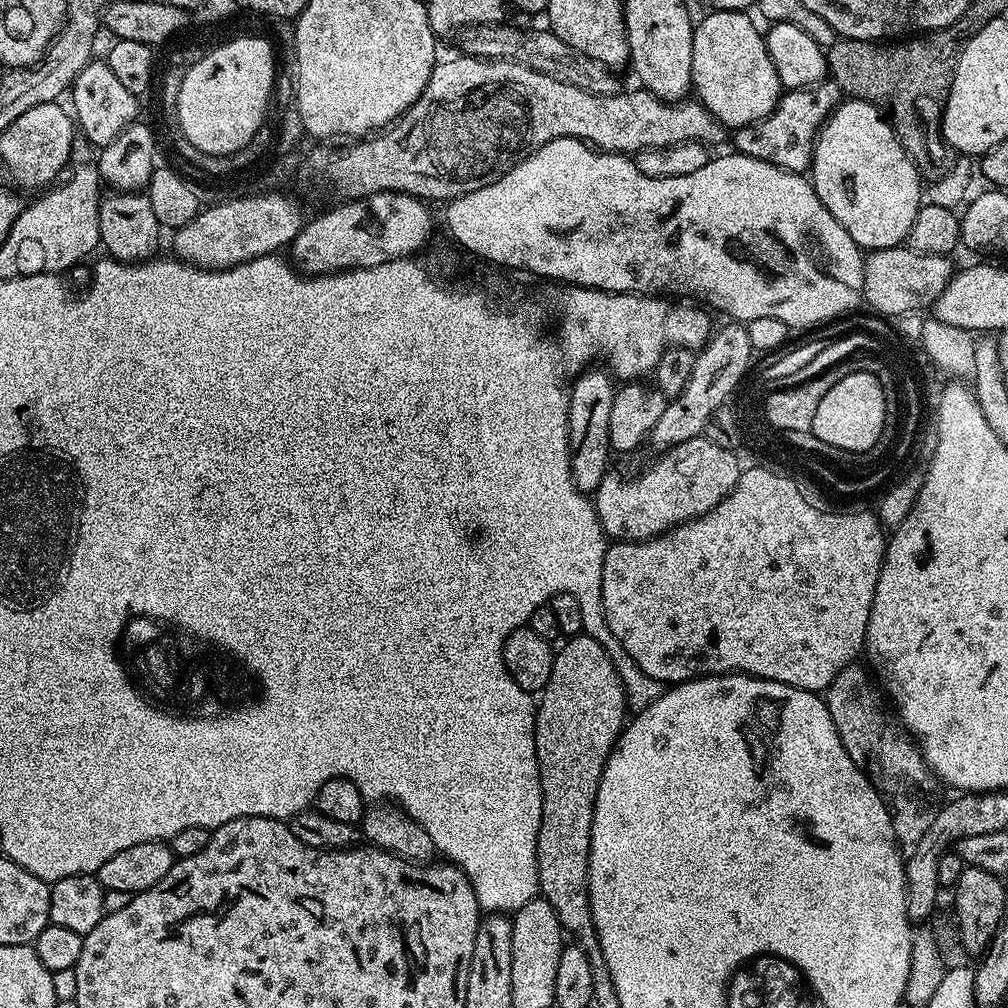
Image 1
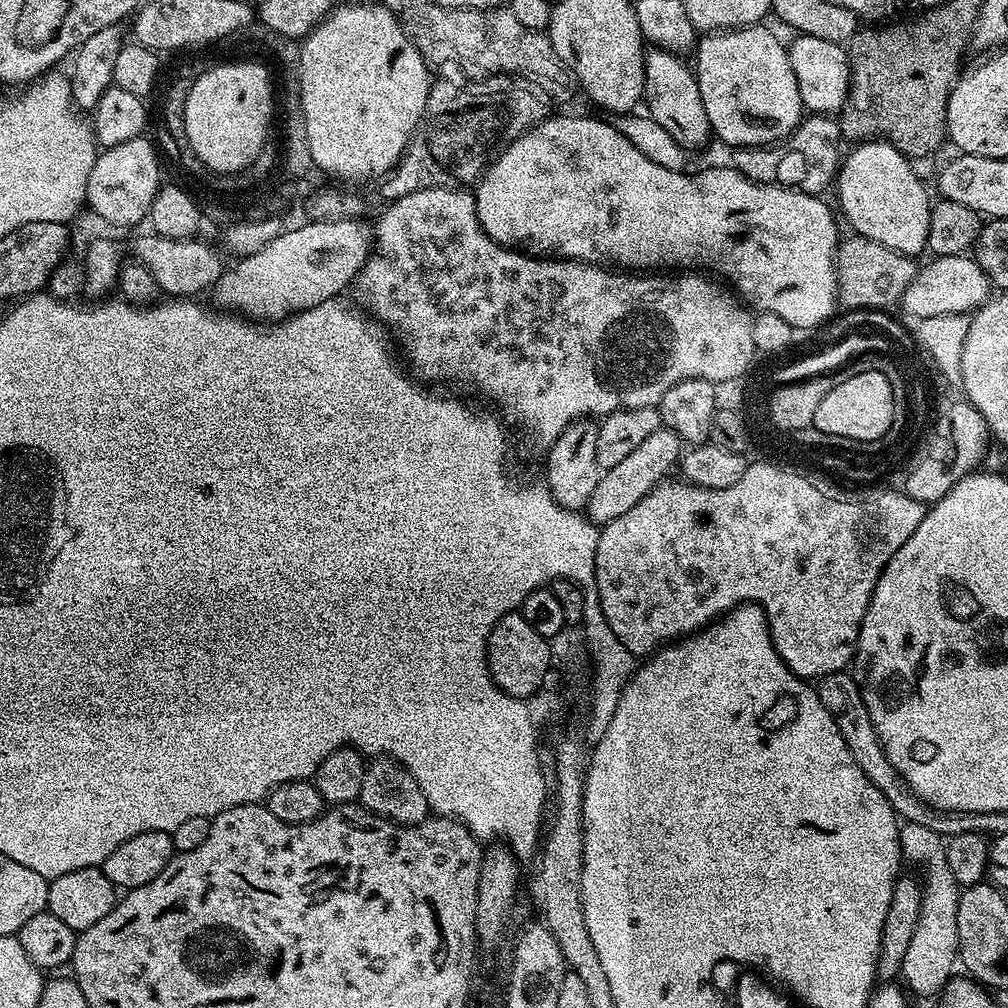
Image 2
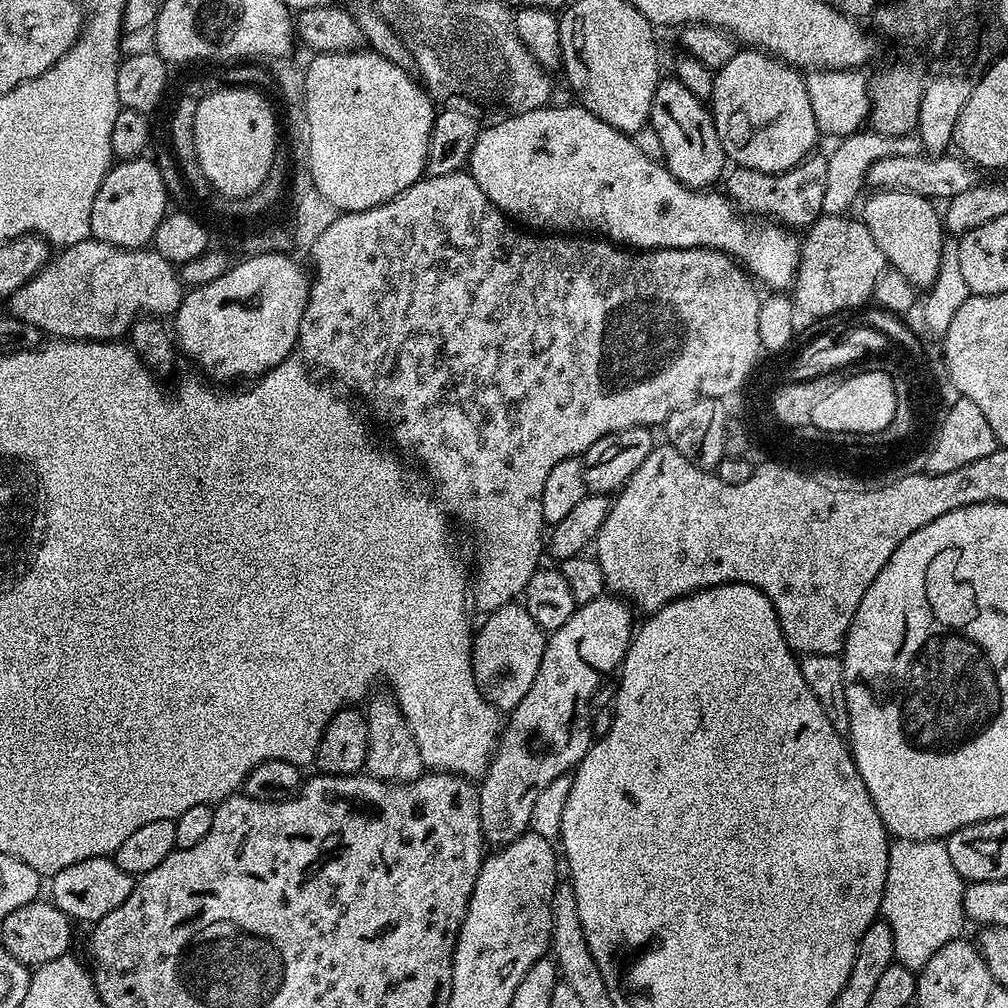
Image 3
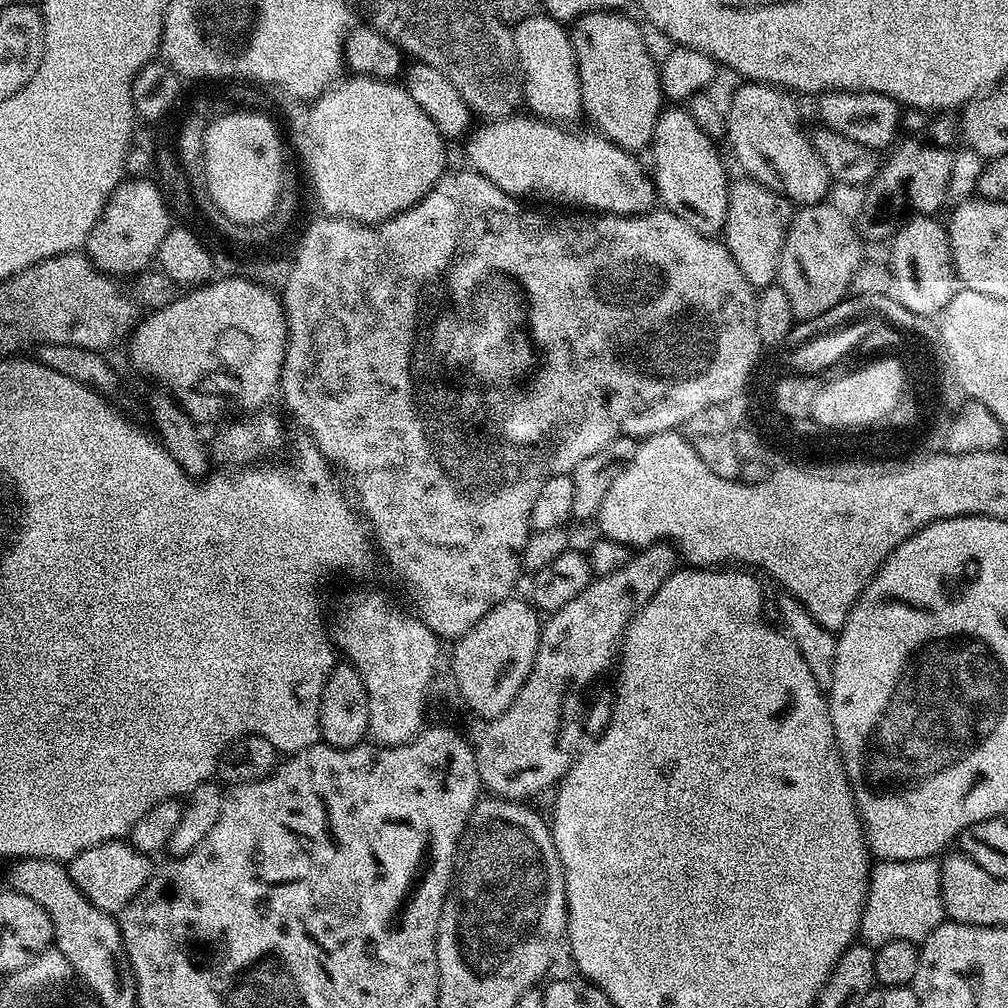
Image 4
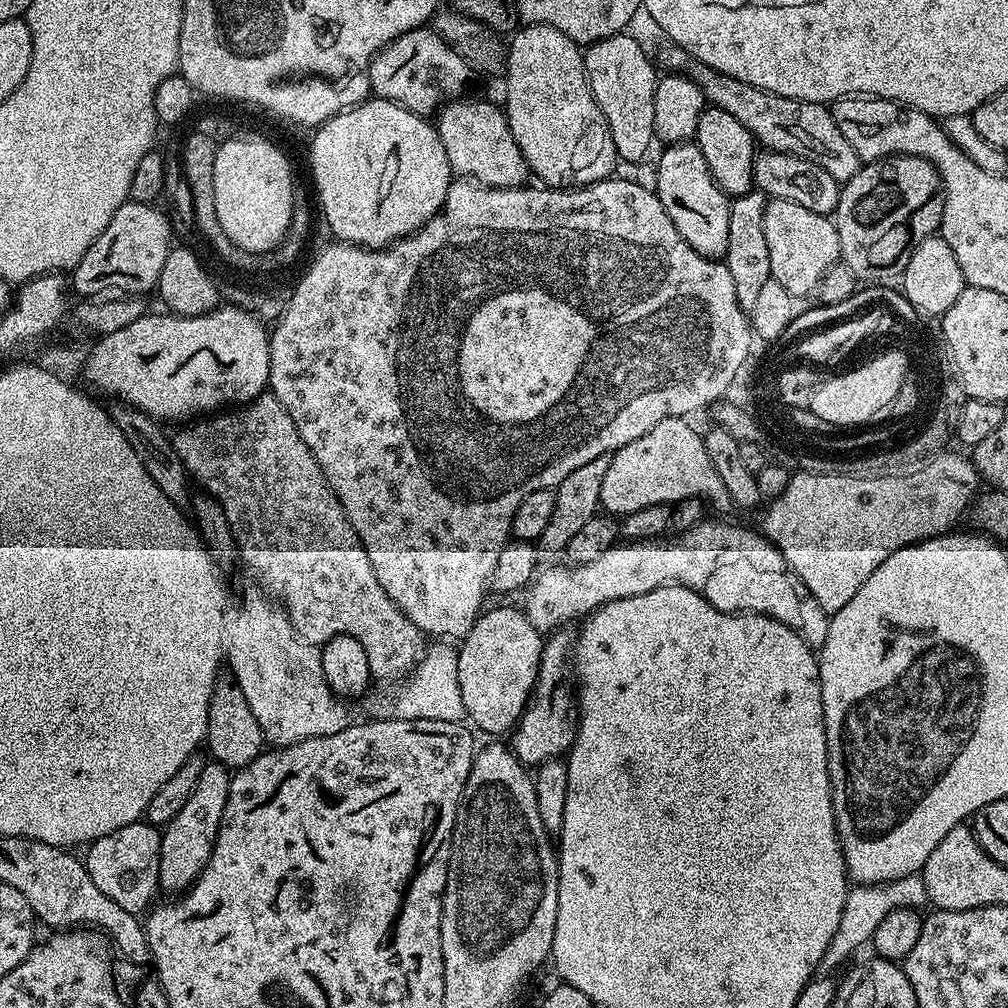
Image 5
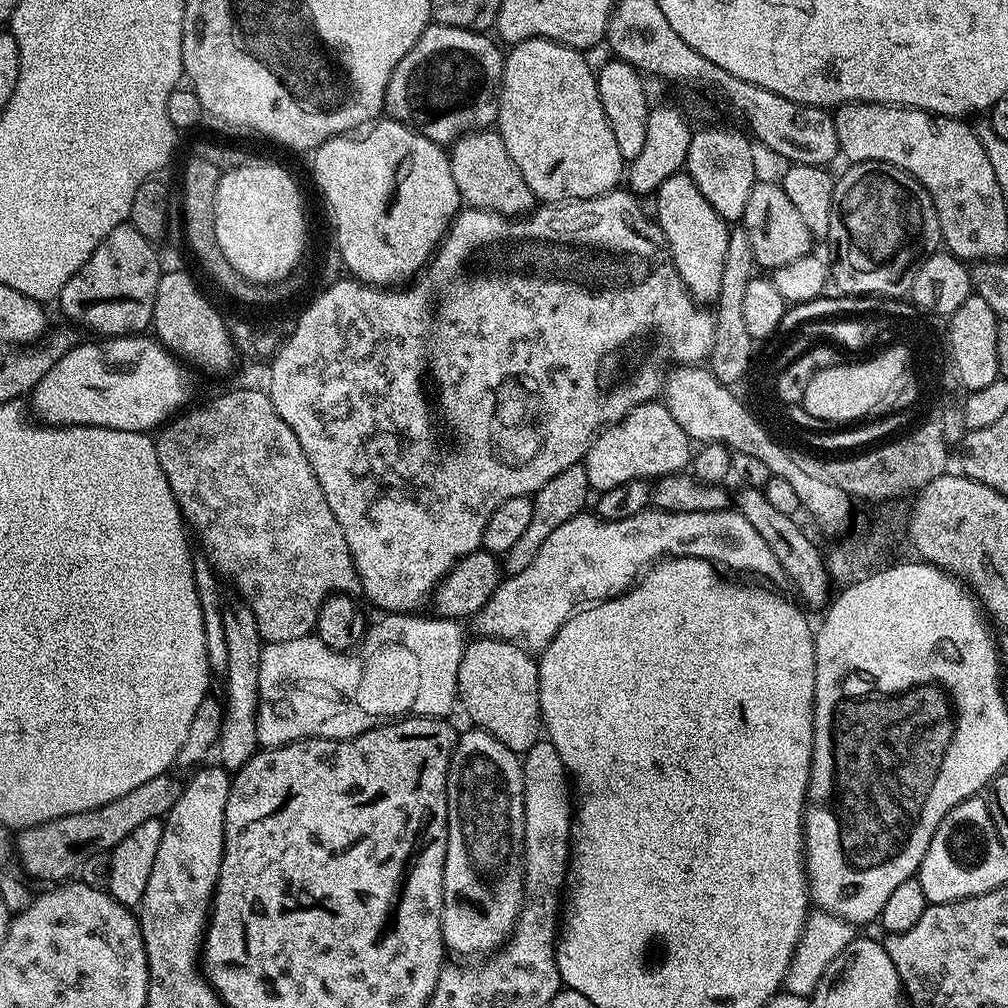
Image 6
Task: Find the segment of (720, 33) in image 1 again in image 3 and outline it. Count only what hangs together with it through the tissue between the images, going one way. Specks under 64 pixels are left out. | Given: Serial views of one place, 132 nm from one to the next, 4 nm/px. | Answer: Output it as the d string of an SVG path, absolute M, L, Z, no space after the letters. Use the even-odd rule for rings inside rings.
M745 47L726 66L715 69L710 111L724 155L733 165L759 172L785 172L813 155L818 129L814 109L810 107L810 94L806 94L806 79L792 65L763 50Z

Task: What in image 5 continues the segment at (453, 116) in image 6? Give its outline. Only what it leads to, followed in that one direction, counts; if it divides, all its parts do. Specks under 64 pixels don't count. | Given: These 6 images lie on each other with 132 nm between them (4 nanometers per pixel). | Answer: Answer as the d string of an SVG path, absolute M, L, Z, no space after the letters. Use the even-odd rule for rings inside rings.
M431 27L415 28L381 48L368 67L368 86L373 97L401 104L406 110L425 118L441 106L465 95L464 87L474 75L468 61Z

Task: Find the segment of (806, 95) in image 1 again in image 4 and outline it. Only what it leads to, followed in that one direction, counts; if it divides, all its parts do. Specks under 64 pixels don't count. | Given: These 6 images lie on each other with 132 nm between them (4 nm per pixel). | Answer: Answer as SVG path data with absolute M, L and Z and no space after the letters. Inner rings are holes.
M733 179L728 185L728 209L722 243L730 250L734 262L738 262L742 278L746 278L753 289L759 290L777 283L784 235L788 232L788 221L794 215L794 208L785 196L778 195L758 181L739 179Z

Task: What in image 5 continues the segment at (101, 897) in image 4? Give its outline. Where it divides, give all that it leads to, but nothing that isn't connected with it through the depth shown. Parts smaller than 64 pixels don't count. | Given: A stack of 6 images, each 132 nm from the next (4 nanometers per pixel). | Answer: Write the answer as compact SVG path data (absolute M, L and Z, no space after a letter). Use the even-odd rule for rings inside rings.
M137 822L122 826L87 845L88 856L83 857L84 868L90 878L94 878L94 886L98 886L106 898L114 898L122 910L137 914L149 911L153 903L152 895L160 888L161 835L161 829L157 825Z

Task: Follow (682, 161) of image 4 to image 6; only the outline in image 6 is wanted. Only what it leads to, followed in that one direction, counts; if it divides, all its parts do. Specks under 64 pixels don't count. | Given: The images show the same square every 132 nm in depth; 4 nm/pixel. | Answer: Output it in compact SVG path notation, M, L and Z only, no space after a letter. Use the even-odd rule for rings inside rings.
M687 171L675 172L654 193L656 199L656 220L660 223L660 232L664 235L663 243L672 258L672 264L678 270L682 282L688 287L688 293L698 302L715 302L718 290L722 290L722 266L726 263L726 242L730 231L729 221L724 220L706 198L702 198L702 190L694 184Z

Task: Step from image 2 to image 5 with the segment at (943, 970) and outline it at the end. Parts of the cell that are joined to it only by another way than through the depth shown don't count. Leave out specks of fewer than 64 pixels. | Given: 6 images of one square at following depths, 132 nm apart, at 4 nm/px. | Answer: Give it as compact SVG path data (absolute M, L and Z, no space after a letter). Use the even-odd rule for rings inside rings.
M923 875L907 876L901 880L891 880L888 884L870 884L867 886L849 887L846 894L846 906L842 914L842 922L830 942L824 955L823 967L836 968L851 952L856 952L860 947L871 941L872 935L882 920L896 908L922 909L923 904L929 903L928 891L924 885Z

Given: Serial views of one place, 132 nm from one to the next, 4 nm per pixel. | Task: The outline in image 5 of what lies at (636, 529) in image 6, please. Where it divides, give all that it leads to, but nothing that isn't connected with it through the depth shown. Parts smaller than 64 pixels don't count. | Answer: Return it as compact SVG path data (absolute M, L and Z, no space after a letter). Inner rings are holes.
M705 518L687 532L677 535L673 544L660 544L664 542L656 540L620 542L607 548L602 558L597 560L564 568L548 568L545 572L543 569L527 589L528 597L522 603L523 611L528 613L530 622L541 634L551 634L563 629L570 620L585 617L611 600L646 594L666 584L703 589L710 574L721 566L750 562L770 570L785 564L780 551L768 539L762 539L755 527L752 528Z

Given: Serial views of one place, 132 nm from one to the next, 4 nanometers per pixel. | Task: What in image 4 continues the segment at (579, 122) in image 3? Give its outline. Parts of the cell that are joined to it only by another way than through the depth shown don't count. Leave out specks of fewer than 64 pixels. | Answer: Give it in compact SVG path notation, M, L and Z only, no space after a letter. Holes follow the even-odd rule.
M513 114L503 118L493 119L491 122L484 122L479 126L473 127L471 131L467 133L466 139L463 141L464 152L468 155L468 160L473 169L479 172L481 176L487 178L490 182L494 182L503 190L506 194L517 198L528 198L524 196L545 196L548 200L557 200L560 204L577 204L577 209L591 210L596 214L615 214L617 216L639 216L642 212L647 212L653 207L654 201L657 199L656 189L654 187L654 180L651 175L648 176L644 173L644 168L639 164L637 157L631 152L624 152L614 142L610 142L605 136L597 134L595 131L589 130L588 133L584 132L567 132L567 127L561 126L559 123L542 120L531 114Z

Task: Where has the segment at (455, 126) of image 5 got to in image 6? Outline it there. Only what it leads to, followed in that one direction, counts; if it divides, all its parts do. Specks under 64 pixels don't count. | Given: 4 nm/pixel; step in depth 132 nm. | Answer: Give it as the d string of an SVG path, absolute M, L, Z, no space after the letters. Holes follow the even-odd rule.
M499 131L466 133L451 145L448 161L454 186L458 186L458 194L467 207L481 208L487 212L496 212L500 216L513 218L527 216L537 207L537 198L530 190L530 186L526 186L522 170L514 166L514 158L510 158L510 153L506 151L506 142L502 142Z

